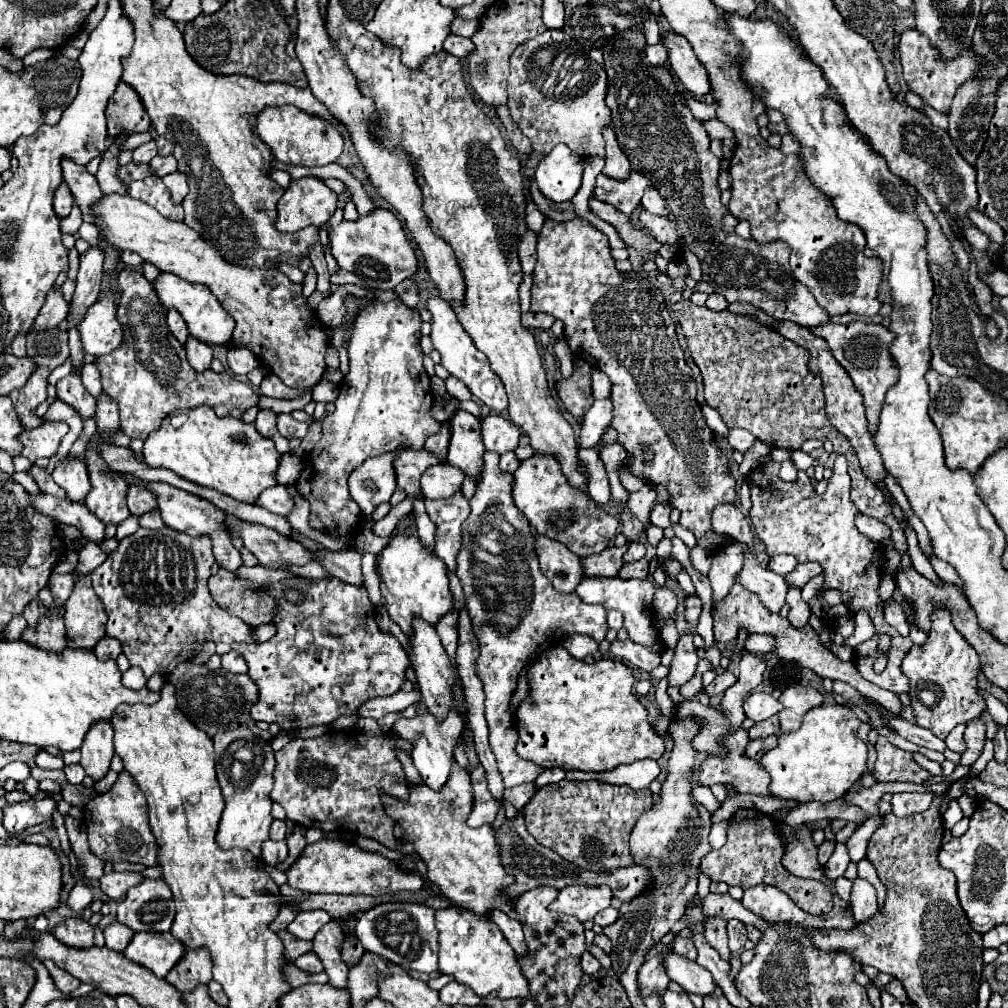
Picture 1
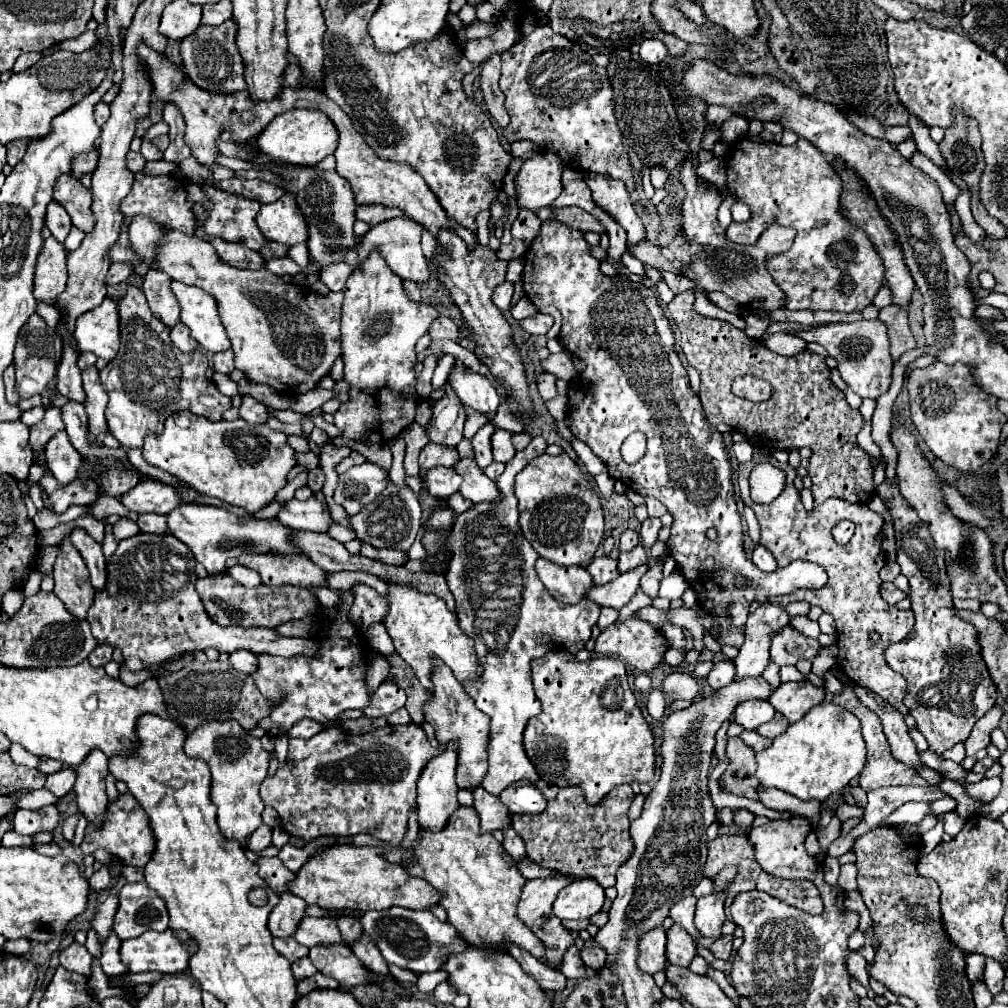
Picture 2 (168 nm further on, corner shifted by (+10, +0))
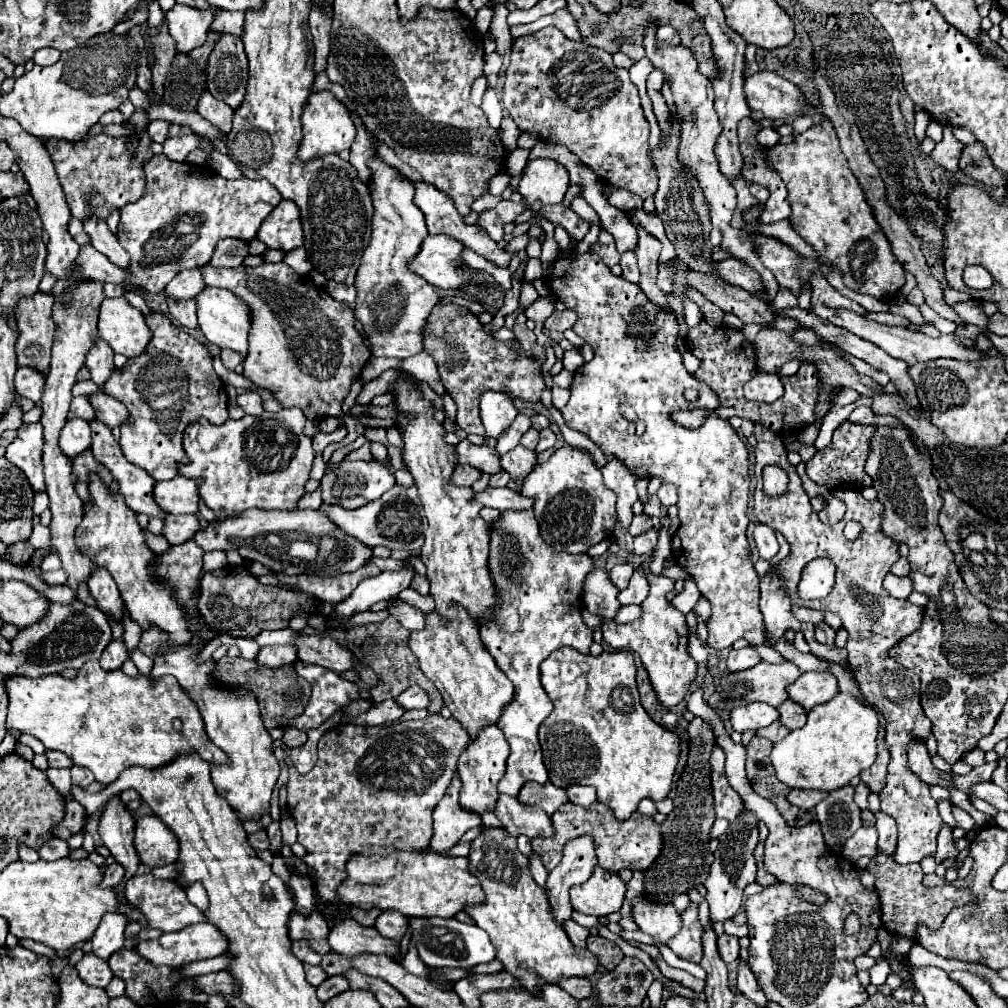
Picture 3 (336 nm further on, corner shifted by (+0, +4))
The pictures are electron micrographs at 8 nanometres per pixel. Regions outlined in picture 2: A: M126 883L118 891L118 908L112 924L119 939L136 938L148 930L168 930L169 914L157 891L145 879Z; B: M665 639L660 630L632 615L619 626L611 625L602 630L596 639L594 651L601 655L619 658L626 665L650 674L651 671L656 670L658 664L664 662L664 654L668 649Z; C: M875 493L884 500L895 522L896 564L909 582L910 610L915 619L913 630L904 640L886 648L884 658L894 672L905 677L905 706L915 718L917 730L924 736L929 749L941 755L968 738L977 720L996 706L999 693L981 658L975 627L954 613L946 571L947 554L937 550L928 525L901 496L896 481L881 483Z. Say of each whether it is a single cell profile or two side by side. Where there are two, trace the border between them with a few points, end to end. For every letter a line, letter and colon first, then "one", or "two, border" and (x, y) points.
A: one
B: one
C: one

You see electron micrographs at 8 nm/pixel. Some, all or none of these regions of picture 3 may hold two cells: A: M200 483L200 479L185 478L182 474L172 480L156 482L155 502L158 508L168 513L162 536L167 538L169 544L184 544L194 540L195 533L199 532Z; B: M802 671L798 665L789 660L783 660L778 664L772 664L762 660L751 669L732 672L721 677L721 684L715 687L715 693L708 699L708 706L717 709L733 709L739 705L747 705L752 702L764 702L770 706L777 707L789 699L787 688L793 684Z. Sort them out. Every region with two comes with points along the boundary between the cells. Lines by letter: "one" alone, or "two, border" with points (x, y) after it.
A: two, border (168, 514), (193, 513), (197, 515)
B: one

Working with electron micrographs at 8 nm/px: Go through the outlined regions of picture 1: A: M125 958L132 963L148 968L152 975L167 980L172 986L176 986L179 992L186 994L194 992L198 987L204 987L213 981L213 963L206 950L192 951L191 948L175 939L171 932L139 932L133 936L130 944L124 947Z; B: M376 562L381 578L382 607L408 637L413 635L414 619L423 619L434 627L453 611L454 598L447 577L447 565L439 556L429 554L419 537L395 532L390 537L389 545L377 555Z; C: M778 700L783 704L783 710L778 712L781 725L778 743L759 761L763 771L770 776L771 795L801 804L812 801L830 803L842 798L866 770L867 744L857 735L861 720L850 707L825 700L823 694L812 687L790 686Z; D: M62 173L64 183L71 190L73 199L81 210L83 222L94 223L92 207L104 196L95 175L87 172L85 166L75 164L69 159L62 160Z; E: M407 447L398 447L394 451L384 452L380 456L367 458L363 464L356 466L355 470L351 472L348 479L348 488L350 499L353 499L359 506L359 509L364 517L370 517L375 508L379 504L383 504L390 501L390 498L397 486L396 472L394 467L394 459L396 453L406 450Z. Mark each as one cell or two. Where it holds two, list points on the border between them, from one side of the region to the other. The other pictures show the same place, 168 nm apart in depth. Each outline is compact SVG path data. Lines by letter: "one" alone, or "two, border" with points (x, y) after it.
A: two, border (186, 948), (185, 953), (164, 976), (164, 979)
B: one
C: two, border (827, 701), (813, 707), (802, 718), (800, 725), (796, 729), (781, 733)
D: one
E: one

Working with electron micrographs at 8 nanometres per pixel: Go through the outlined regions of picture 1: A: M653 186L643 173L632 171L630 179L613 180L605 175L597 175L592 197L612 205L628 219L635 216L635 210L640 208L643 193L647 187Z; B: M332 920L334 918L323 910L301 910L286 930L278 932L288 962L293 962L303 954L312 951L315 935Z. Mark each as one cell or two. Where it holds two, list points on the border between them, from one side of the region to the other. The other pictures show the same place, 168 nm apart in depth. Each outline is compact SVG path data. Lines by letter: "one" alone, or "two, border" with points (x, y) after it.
A: one
B: two, border (287, 928), (293, 935), (311, 941)

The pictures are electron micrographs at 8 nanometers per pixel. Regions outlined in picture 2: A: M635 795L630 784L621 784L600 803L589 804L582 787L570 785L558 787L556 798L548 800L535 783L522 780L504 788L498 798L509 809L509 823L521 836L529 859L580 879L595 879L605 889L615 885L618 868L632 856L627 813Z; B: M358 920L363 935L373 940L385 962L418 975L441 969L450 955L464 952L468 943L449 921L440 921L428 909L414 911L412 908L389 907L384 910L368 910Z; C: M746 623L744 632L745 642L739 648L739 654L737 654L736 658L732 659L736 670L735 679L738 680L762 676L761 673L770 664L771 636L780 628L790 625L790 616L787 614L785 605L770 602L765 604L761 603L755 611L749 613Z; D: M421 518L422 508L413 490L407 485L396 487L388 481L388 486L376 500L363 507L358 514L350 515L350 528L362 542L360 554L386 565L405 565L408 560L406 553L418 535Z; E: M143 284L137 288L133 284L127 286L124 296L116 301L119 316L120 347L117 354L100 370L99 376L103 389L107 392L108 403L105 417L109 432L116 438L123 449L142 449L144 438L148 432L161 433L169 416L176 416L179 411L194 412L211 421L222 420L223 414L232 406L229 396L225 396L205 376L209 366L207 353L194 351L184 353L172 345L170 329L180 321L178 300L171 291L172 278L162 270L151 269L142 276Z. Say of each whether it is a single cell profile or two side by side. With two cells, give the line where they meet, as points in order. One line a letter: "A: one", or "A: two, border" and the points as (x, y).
A: two, border (548, 800), (543, 811), (535, 814), (512, 813), (510, 815)
B: one
C: one
D: two, border (362, 543), (368, 542), (377, 548), (393, 548), (405, 553)
E: two, border (142, 289), (141, 291), (150, 310), (170, 328)

